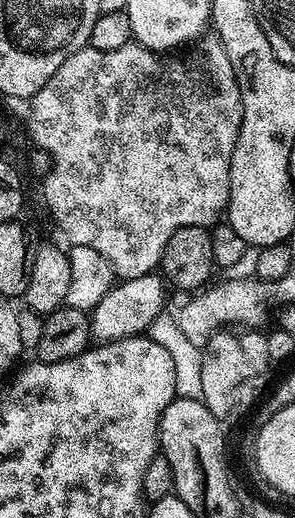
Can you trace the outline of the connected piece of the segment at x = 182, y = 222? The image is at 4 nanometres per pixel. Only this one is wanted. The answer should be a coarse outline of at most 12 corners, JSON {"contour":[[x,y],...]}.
{"contour":[[80,48],[31,97],[45,204],[114,277],[229,207],[241,91]]}

